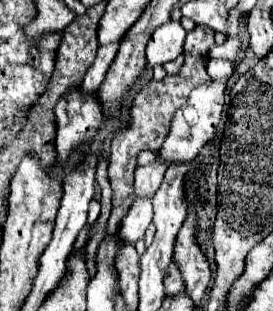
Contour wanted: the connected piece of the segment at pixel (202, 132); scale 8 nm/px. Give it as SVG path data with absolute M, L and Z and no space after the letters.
M212 82L212 84L202 84L198 88L194 88L186 100L186 104L182 108L176 110L172 126L170 126L170 134L166 136L162 148L158 150L158 158L172 166L172 164L184 164L196 158L198 150L212 140L216 126L220 122L222 110L224 110L224 90L226 84L224 82Z

